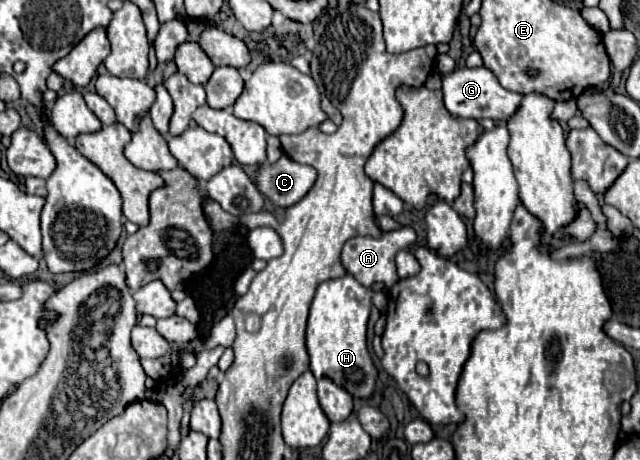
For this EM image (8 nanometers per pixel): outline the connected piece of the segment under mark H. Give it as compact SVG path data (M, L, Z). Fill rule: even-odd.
M351 274L319 284L307 324L307 350L311 372L317 380L323 376L333 378L333 382L345 386L355 398L367 398L373 394L377 370L369 356L365 334L372 305L384 313L388 300L386 293L361 286Z

